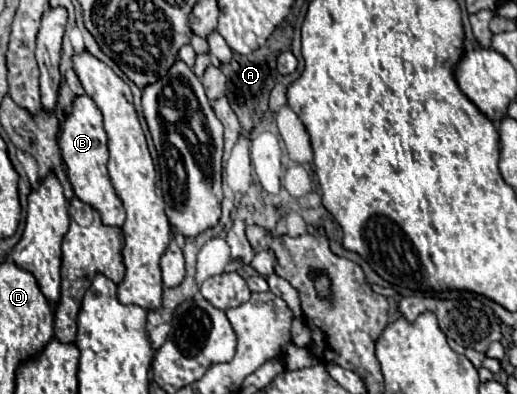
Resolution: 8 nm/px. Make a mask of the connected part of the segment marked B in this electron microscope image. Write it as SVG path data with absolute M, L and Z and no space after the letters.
M87 95L75 97L73 111L67 115L67 119L63 123L59 147L61 147L61 155L67 163L67 175L73 185L75 195L83 203L91 205L101 215L103 225L121 227L125 221L125 209L121 205L121 199L117 197L117 193L113 191L113 185L111 185L111 179L107 173L109 151L107 151L107 135L103 129L103 115Z

